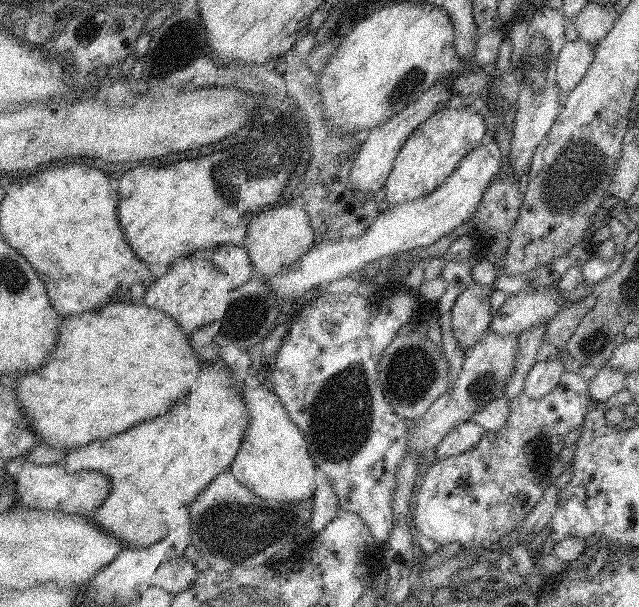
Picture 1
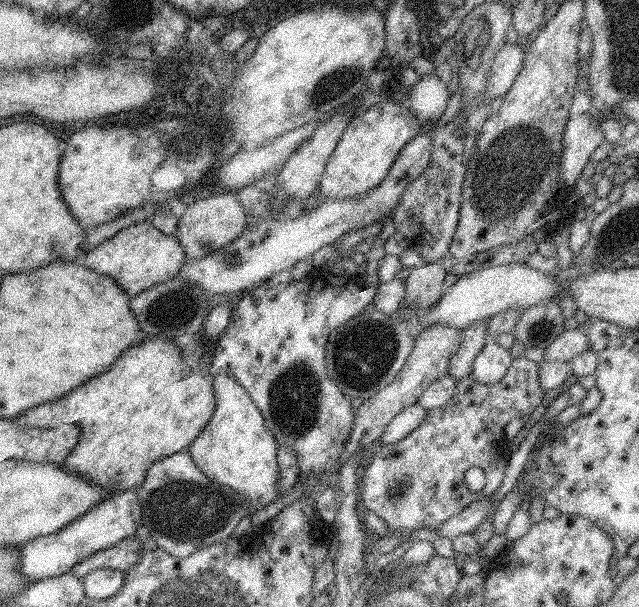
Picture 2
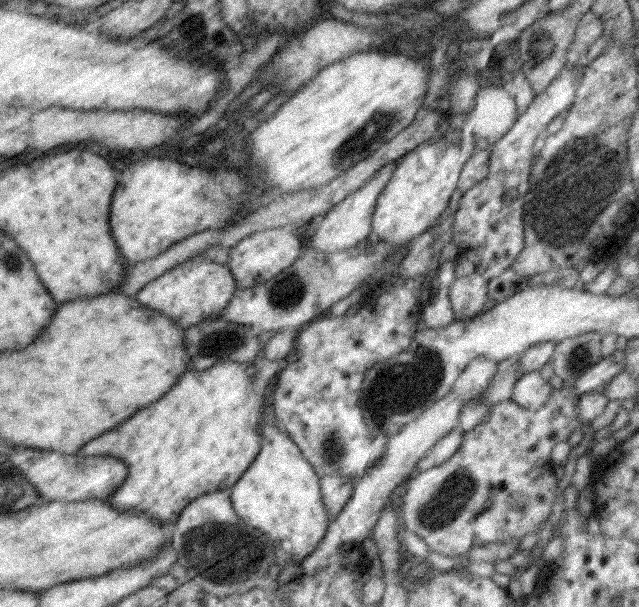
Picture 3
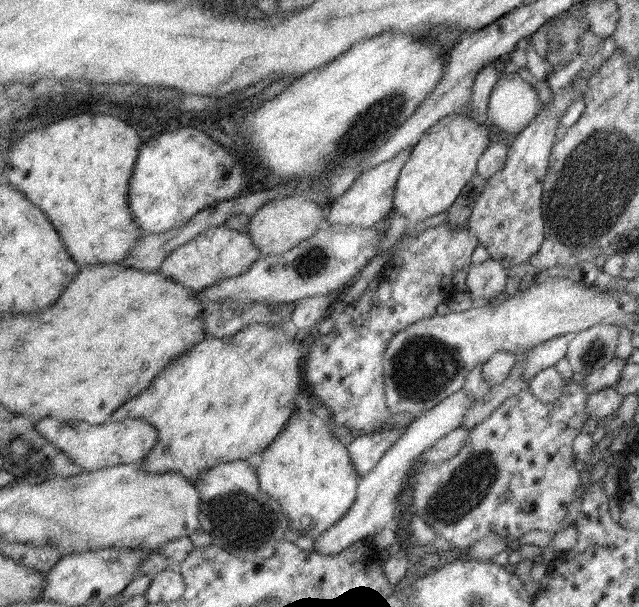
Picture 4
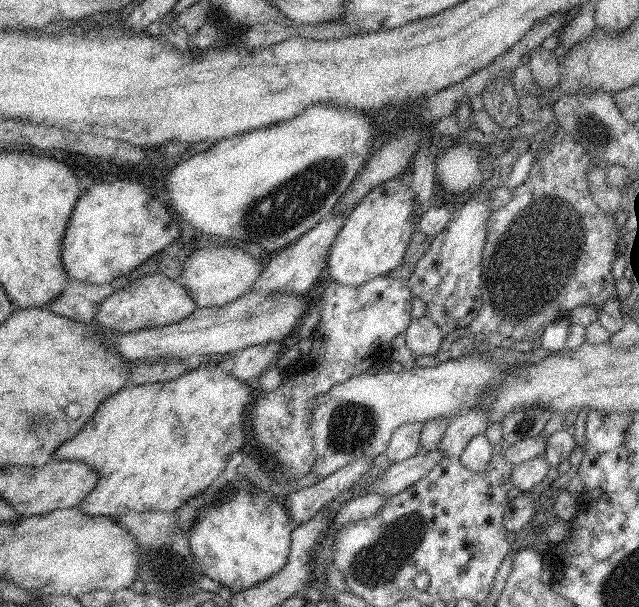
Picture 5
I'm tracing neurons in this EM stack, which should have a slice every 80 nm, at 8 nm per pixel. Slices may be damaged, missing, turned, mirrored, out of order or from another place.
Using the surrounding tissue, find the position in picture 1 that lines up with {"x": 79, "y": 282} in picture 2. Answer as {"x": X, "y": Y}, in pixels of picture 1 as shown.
{"x": 134, "y": 320}

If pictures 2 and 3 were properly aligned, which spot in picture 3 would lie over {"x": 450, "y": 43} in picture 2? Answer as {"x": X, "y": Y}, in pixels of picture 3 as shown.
{"x": 512, "y": 57}

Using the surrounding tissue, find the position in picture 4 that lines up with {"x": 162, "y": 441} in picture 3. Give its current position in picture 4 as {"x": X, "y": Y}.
{"x": 186, "y": 411}

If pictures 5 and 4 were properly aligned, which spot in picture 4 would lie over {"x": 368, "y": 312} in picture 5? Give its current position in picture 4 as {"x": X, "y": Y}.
{"x": 430, "y": 252}

